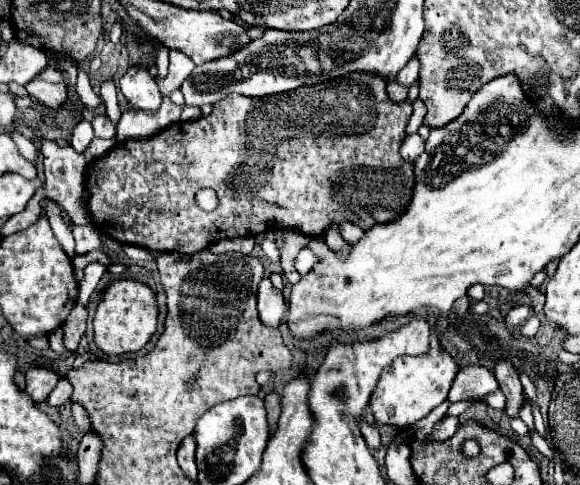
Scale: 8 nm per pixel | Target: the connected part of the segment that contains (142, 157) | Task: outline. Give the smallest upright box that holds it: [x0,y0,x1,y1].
[86,72,416,254]

